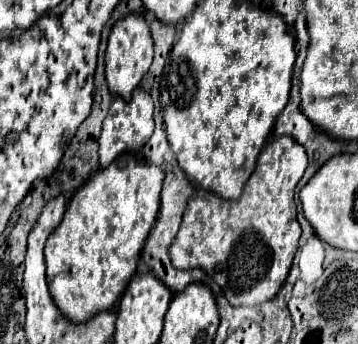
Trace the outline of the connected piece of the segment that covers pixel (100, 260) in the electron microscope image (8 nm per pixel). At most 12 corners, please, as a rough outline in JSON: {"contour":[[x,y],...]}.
{"contour":[[123,153],[43,251],[77,323],[115,307],[157,219],[159,167]]}

